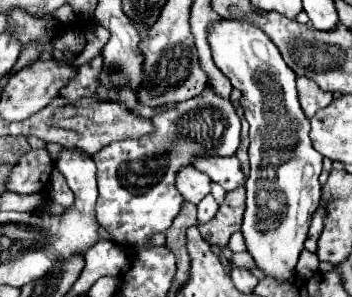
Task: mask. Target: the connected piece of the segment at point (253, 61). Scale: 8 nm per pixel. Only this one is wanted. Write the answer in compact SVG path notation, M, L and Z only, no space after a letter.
M222 19L208 29L208 43L212 49L212 59L216 67L230 79L232 87L242 91L240 105L244 107L244 117L250 123L250 175L246 179L246 213L242 221L242 235L248 253L254 257L256 267L264 271L266 277L286 281L294 275L298 257L304 249L310 219L320 205L320 183L318 175L322 171L322 155L312 147L310 141L310 121L302 113L296 91L296 73L284 63L278 47L264 33L264 47L254 47L252 25L242 19Z

